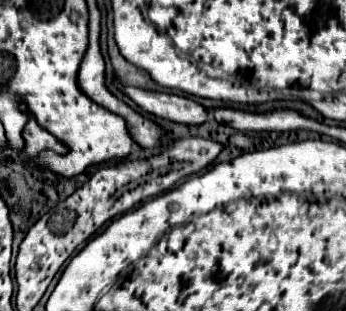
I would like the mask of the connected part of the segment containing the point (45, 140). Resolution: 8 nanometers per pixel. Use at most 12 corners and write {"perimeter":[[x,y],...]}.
{"perimeter":[[29,117],[23,129],[21,155],[37,157],[45,149],[69,151],[57,137]]}

